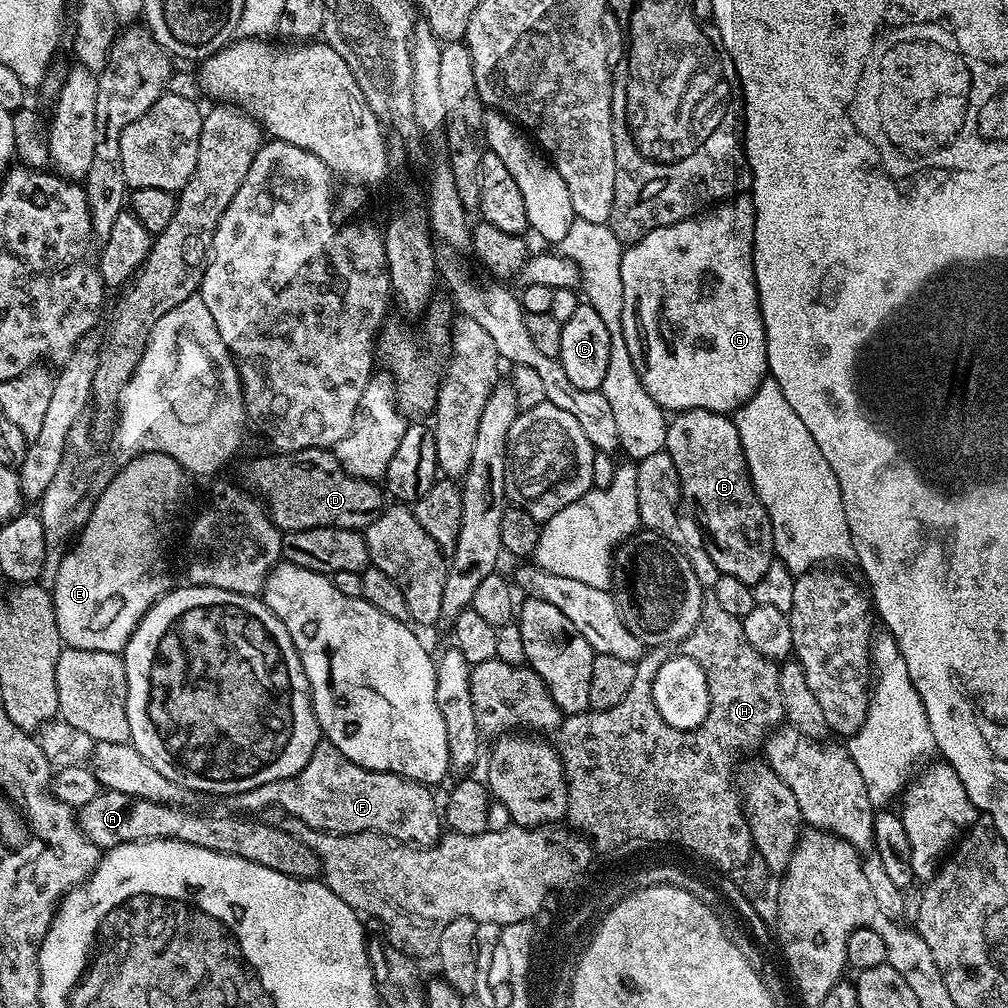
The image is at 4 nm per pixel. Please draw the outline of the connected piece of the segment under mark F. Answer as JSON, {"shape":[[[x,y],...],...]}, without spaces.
{"shape":[[[324,738],[297,776],[275,780],[249,792],[237,792],[231,797],[230,804],[244,814],[279,810],[318,832],[343,836],[379,832],[391,840],[399,840],[401,844],[430,848],[439,842],[442,835],[442,812],[432,792],[429,785],[419,784],[416,780],[358,766]]]}

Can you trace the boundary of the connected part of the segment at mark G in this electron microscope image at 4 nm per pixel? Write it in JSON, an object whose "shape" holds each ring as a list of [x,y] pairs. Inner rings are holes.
{"shape":[[[737,194],[699,214],[690,216],[686,220],[679,220],[676,224],[668,224],[665,228],[650,230],[640,240],[627,245],[621,254],[622,289],[625,295],[622,305],[622,334],[625,335],[626,347],[630,352],[630,359],[634,370],[641,380],[645,392],[663,410],[675,414],[689,412],[697,408],[707,412],[735,413],[741,404],[745,404],[756,392],[760,381],[765,379],[768,372],[768,355],[766,354],[766,334],[760,313],[760,299],[756,289],[756,275],[752,265],[752,235],[754,234],[754,218],[756,211],[752,205],[751,195]]]}

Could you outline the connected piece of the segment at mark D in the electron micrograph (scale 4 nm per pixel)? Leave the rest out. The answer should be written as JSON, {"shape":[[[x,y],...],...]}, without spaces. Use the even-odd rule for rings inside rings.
{"shape":[[[307,448],[294,453],[277,451],[272,455],[276,456],[260,456],[257,460],[250,461],[244,468],[244,476],[248,479],[246,481],[247,487],[264,501],[268,515],[272,517],[272,521],[275,522],[281,533],[310,530],[311,528],[363,530],[384,513],[386,496],[381,485],[371,480],[359,480],[356,476],[350,475],[336,461],[335,455],[329,449]]]}

